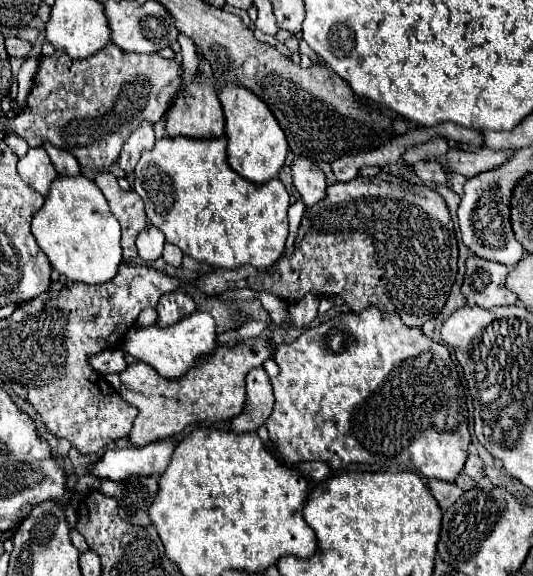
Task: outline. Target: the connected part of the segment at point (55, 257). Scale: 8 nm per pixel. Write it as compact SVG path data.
M61 175L51 183L51 191L45 197L41 211L33 215L31 233L35 235L43 253L49 257L53 269L57 269L69 281L99 285L117 275L121 265L119 221L109 211L101 189L97 189L95 181L87 179L85 175Z

